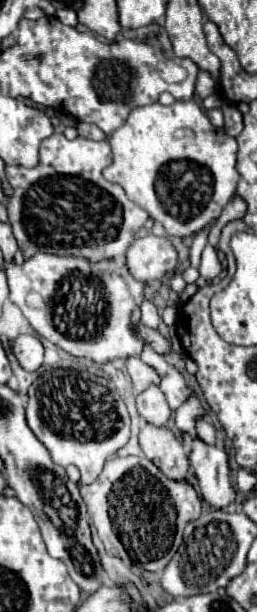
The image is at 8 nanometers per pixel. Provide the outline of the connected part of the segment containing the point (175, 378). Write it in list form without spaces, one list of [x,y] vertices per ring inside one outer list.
[[[149,345],[143,347],[143,351],[141,351],[141,361],[147,363],[149,367],[153,367],[153,369],[157,371],[157,375],[161,377],[159,389],[165,393],[167,403],[169,403],[171,409],[181,407],[181,403],[191,397],[193,391],[191,391],[191,387],[187,385],[185,377],[183,377],[173,365],[169,365],[159,353],[155,353]]]

